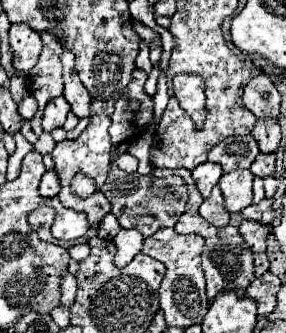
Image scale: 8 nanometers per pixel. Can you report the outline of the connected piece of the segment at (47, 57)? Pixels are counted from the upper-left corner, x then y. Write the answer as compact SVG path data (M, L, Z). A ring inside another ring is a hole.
M42 33L42 53L40 59L34 67L34 71L30 71L28 75L28 85L32 95L38 101L38 111L36 115L30 119L32 131L36 135L42 133L40 127L40 119L42 119L42 111L46 107L46 103L58 95L62 95L64 91L64 81L62 81L62 63L60 63L60 55L62 55L62 47L58 43L58 39L54 39L54 35L46 35Z

